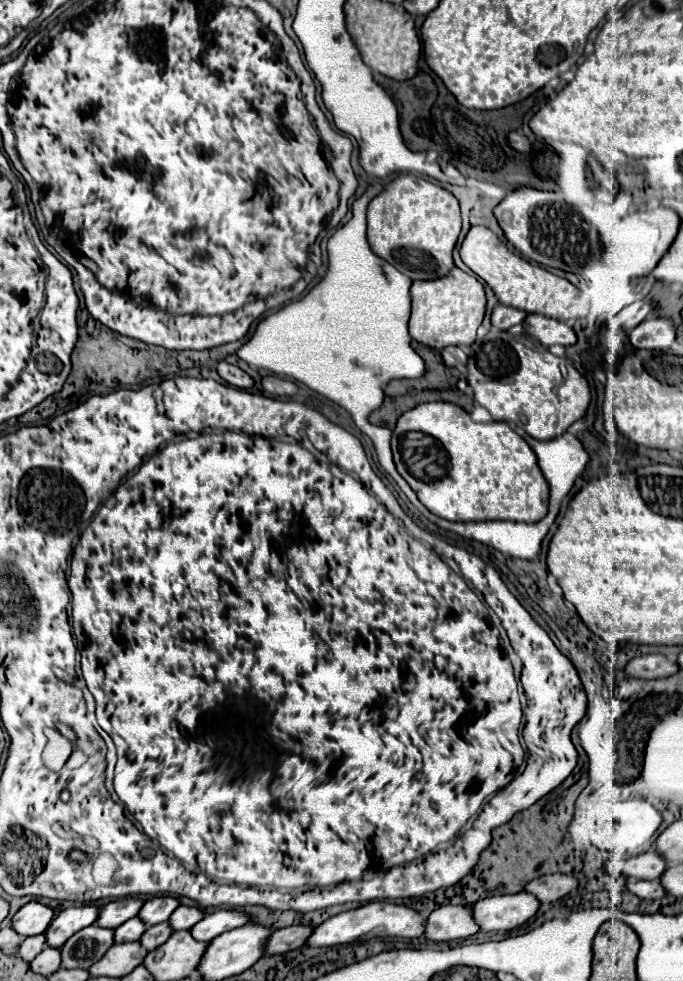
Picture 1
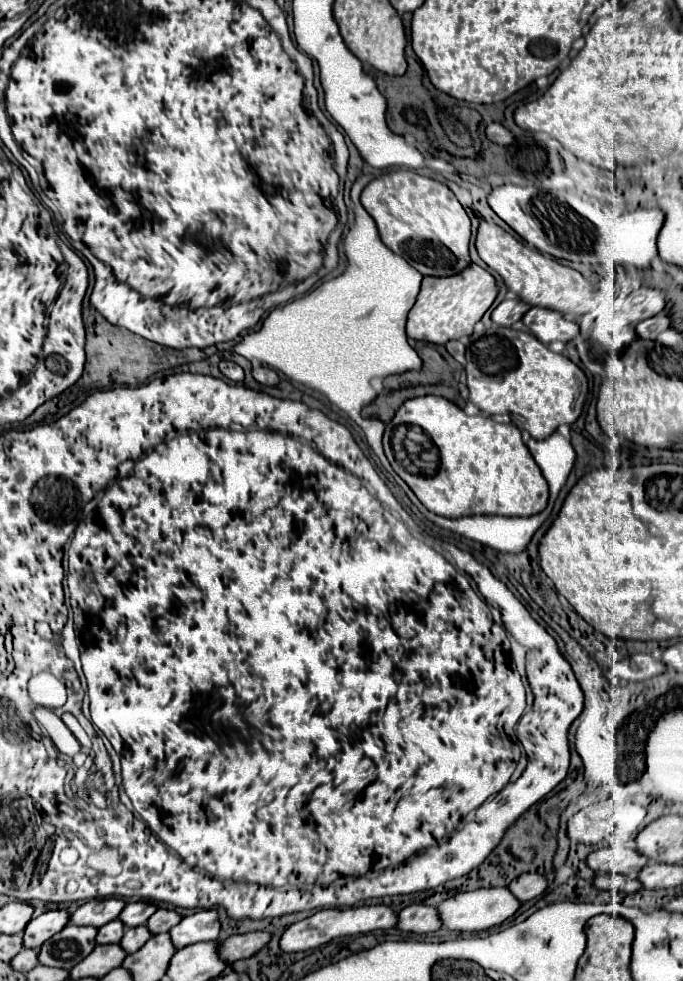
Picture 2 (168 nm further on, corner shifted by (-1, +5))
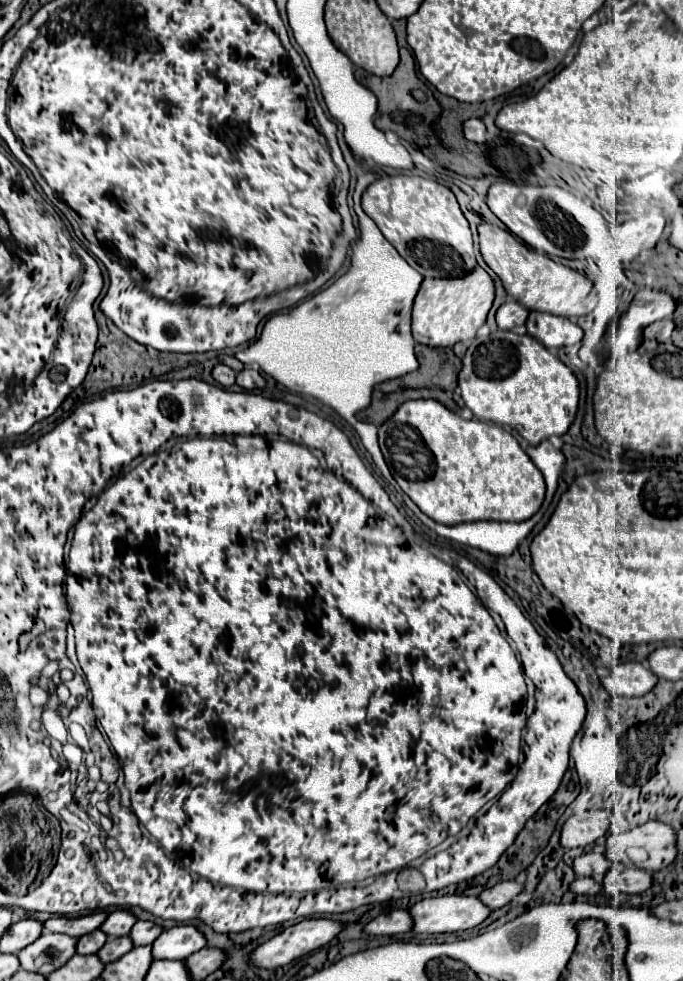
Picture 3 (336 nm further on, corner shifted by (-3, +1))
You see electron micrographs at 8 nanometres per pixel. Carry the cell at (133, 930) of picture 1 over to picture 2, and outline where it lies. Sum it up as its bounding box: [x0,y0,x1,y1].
[97,919,125,945]

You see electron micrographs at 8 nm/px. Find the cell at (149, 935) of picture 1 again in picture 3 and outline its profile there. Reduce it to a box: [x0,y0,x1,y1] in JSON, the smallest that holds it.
[97,935,133,963]

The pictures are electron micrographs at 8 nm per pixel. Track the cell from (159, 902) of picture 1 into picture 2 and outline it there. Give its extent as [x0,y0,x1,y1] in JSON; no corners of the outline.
[119,901,157,927]

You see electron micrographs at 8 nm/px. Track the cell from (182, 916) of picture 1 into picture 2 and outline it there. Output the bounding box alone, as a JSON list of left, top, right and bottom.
[147,909,183,933]

